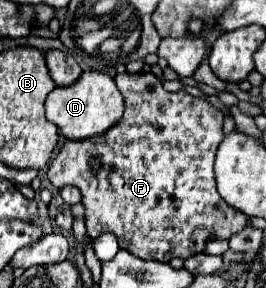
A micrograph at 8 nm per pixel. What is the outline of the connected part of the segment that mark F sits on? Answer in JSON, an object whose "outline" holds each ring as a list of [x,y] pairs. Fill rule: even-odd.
{"outline":[[[125,72],[125,74],[117,74],[115,82],[117,82],[117,88],[119,88],[121,96],[125,98],[125,114],[123,114],[121,124],[113,126],[109,132],[105,132],[105,134],[99,136],[99,138],[89,138],[89,140],[79,140],[79,142],[67,140],[65,146],[61,148],[61,152],[57,154],[57,158],[51,162],[49,172],[47,172],[47,178],[51,180],[51,184],[53,184],[55,188],[75,186],[75,188],[81,190],[83,206],[85,206],[85,226],[87,226],[87,234],[89,234],[91,238],[97,238],[97,236],[101,236],[103,232],[111,232],[111,234],[117,238],[119,248],[127,250],[129,254],[133,254],[133,256],[137,256],[137,258],[141,258],[141,260],[169,262],[169,260],[173,260],[173,258],[183,258],[183,260],[187,260],[187,258],[199,254],[199,252],[205,248],[205,244],[209,242],[209,238],[213,238],[213,236],[215,236],[215,238],[231,238],[233,234],[241,232],[243,226],[247,224],[247,218],[245,218],[241,212],[235,212],[233,208],[229,208],[229,206],[221,200],[221,196],[219,196],[219,192],[217,192],[217,188],[215,188],[215,176],[213,176],[213,162],[215,162],[217,146],[221,144],[221,140],[223,140],[223,136],[225,136],[223,130],[221,130],[221,128],[223,128],[223,112],[217,110],[211,102],[207,102],[207,100],[203,100],[203,98],[195,98],[195,96],[187,94],[185,90],[167,92],[167,90],[161,86],[161,82],[159,82],[151,72],[147,72],[147,74],[127,74],[127,72]],[[89,158],[97,158],[97,160],[101,162],[101,168],[97,170],[97,174],[95,174],[95,170],[91,168]]]}

